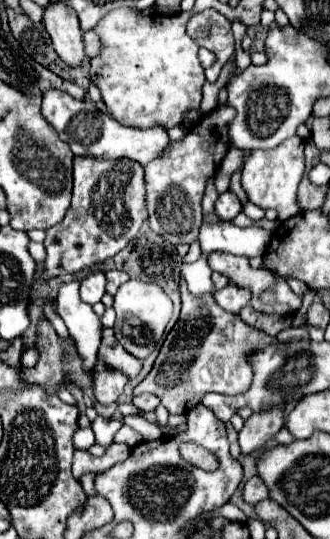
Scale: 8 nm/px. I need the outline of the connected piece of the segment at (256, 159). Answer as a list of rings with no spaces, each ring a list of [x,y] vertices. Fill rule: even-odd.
[[[290,137],[288,141],[282,141],[274,149],[254,149],[252,153],[248,153],[242,171],[242,187],[254,205],[262,209],[274,209],[278,211],[280,221],[286,221],[294,217],[294,213],[300,213],[298,185],[302,177],[304,177],[304,141],[300,137]]]

